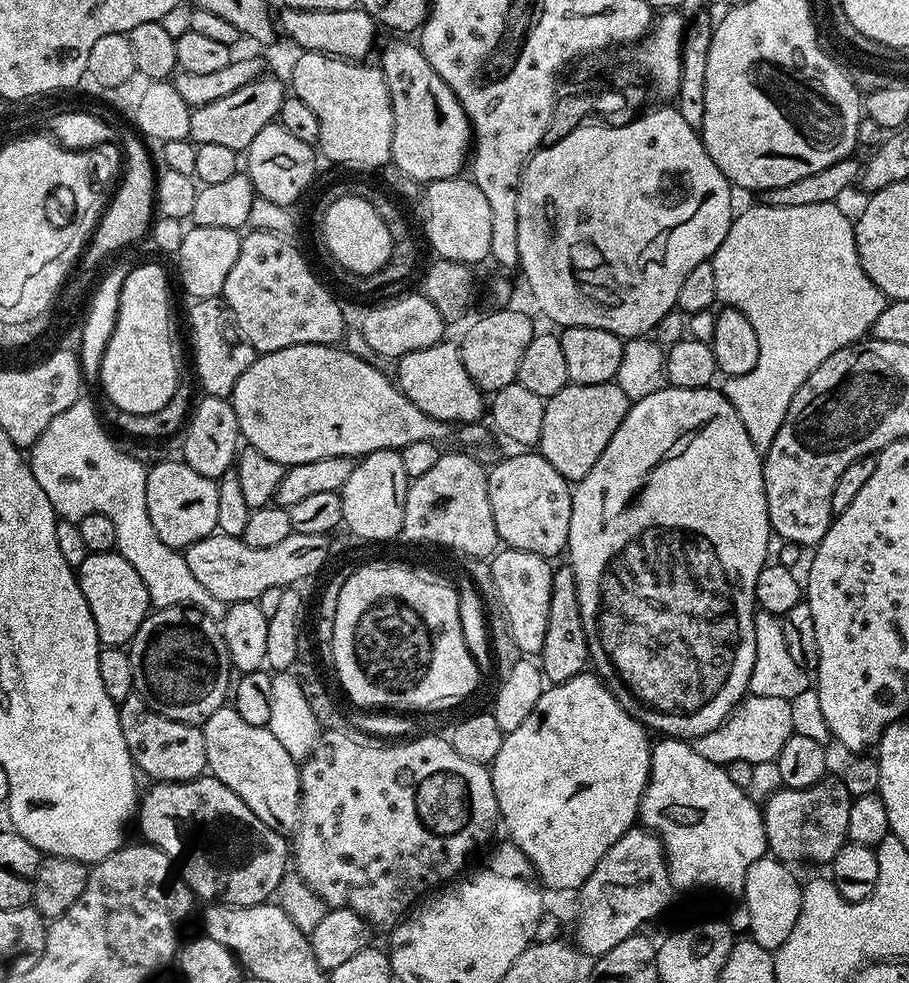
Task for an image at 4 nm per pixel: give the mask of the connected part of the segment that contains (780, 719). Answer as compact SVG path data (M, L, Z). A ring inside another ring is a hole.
M747 695L737 705L735 711L728 716L710 734L697 737L693 747L702 758L721 766L733 766L736 762L744 762L746 766L776 759L782 746L793 736L793 718L789 701L784 698Z

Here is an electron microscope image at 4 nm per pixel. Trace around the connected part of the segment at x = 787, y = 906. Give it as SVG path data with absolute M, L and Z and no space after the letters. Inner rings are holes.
M765 856L754 862L746 872L742 902L746 904L749 935L752 940L771 952L779 949L790 936L790 931L798 920L798 914L801 913L803 887L789 868L791 867L787 863L773 856Z

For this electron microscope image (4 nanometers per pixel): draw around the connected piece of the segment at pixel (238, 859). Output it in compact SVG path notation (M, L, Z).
M211 774L199 776L197 780L187 780L186 782L170 782L162 784L159 782L151 785L152 789L148 793L143 793L142 799L138 804L138 824L140 820L140 828L144 831L143 839L149 844L156 845L157 848L166 853L166 855L179 858L183 854L184 848L188 851L189 864L180 864L178 871L187 882L189 888L201 901L219 902L222 904L233 904L234 906L254 906L255 904L263 904L271 901L277 895L280 883L285 872L290 868L290 844L281 833L270 830L270 826L266 826L266 822L262 822L258 818L258 814L254 814L254 810L250 810L250 806L246 806L246 802L242 802L242 798L238 798L238 794L234 794L234 790L230 790L230 786L222 786L222 782L218 782L216 777Z

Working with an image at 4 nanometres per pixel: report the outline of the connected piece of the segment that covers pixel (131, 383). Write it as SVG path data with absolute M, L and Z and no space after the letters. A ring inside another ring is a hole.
M140 264L131 269L129 276L122 284L120 305L117 310L116 325L113 328L112 337L109 338L108 345L105 348L104 357L101 359L99 379L104 382L104 392L112 399L113 409L129 412L130 414L150 414L158 410L161 404L168 401L168 396L174 394L176 389L176 378L178 369L176 369L176 352L172 349L172 308L168 305L168 276L164 273L164 268L160 264Z

